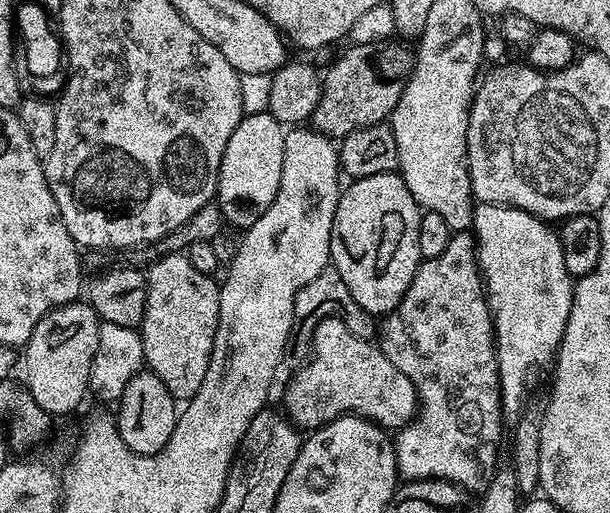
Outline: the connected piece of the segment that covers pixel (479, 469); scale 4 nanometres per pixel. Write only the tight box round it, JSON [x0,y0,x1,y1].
[378,231,506,493]

